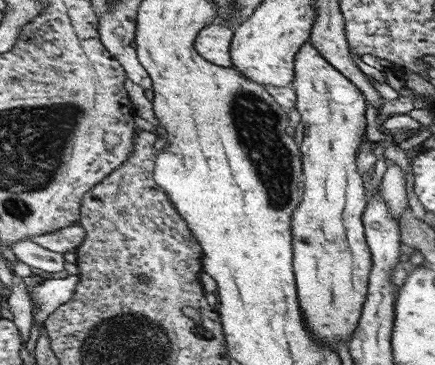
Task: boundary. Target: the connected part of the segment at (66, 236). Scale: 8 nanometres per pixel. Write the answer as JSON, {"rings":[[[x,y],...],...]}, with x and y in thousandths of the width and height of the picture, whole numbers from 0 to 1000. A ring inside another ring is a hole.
{"rings":[[[170,614],[145,627],[133,627],[133,633],[115,641],[64,649],[62,658],[80,663],[92,677],[110,682],[113,688],[145,699],[163,690],[170,696],[193,649],[193,627],[184,616]]]}

